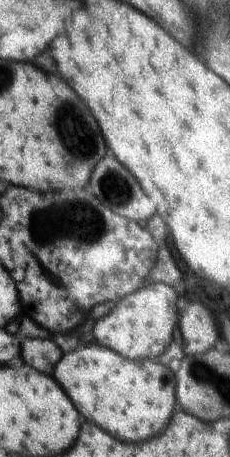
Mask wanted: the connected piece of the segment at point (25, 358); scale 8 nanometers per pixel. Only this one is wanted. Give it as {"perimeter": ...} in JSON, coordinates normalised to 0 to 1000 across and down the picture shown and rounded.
{"perimeter":[[[113,737],[96,744],[91,759],[104,761],[91,768],[91,792],[157,805],[161,812],[196,814],[196,821],[235,821],[239,799],[278,775],[222,742]]]}

